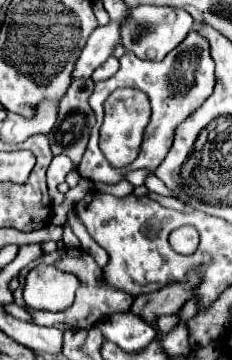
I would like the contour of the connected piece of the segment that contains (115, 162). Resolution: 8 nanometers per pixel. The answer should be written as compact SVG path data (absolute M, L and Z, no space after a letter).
M115 90L105 102L105 122L101 126L101 140L99 148L103 156L115 168L127 166L137 158L139 144L143 138L143 130L149 124L151 106L149 98L139 90Z

